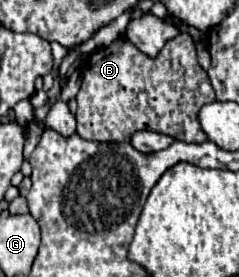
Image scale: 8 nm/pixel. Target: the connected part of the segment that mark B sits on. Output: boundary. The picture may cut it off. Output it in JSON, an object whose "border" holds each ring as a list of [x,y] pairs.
{"border":[[[181,33],[167,41],[155,59],[141,53],[131,41],[117,39],[87,59],[77,93],[77,135],[87,141],[123,143],[131,133],[145,129],[185,143],[203,143],[207,135],[201,129],[199,111],[211,101],[215,101],[215,91],[207,71],[197,63],[191,35]]]}

